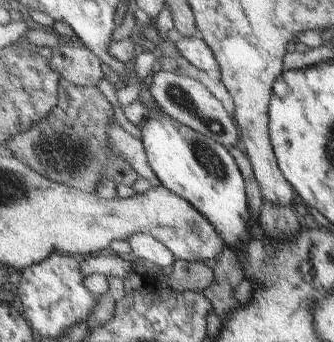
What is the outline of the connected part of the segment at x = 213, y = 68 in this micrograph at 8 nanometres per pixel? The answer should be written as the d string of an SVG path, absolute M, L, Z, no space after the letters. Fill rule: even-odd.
M180 37L178 46L184 55L185 62L190 62L200 70L206 71L215 81L223 80L221 65L215 57L215 51L209 47L205 38Z

